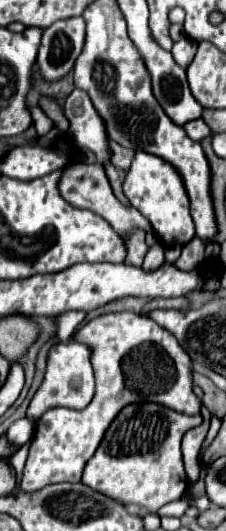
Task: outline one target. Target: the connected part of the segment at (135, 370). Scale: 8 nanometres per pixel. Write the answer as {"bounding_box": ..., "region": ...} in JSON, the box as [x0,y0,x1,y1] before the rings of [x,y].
{"bounding_box":[20,312,202,492],"region":[[[118,312],[118,314],[104,314],[88,324],[84,324],[76,334],[76,342],[88,344],[92,348],[92,368],[96,376],[96,394],[92,402],[84,410],[72,410],[72,408],[50,408],[46,414],[42,414],[34,438],[30,442],[28,460],[24,466],[20,490],[22,492],[36,492],[48,484],[56,482],[82,482],[84,464],[94,456],[96,448],[100,446],[100,440],[104,438],[104,432],[108,430],[108,424],[120,414],[120,408],[128,404],[138,402],[156,402],[164,404],[166,408],[172,408],[182,414],[200,414],[202,402],[194,394],[194,382],[192,382],[192,360],[188,354],[180,348],[178,340],[164,328],[160,328],[156,322],[152,322],[146,316],[134,314],[134,312]]]}

